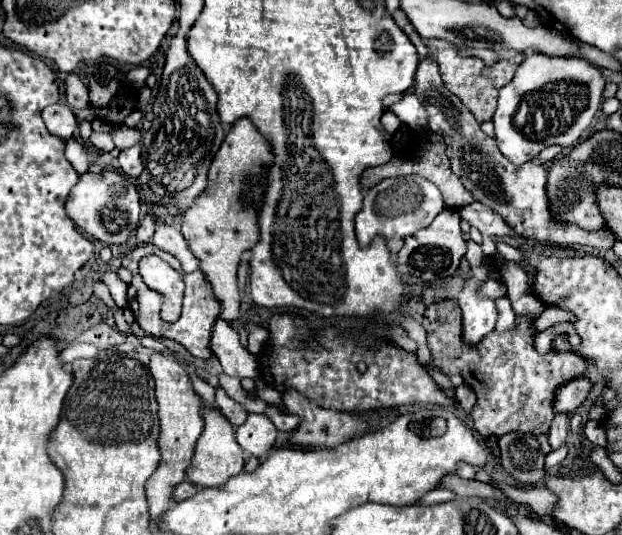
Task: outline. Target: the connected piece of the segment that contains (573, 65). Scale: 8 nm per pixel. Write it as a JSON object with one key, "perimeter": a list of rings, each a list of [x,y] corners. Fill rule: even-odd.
{"perimeter":[[[534,52],[524,58],[524,62],[518,66],[512,82],[500,90],[498,96],[498,108],[492,118],[496,128],[496,144],[506,158],[510,158],[514,164],[524,164],[538,156],[538,152],[546,146],[558,144],[558,146],[574,146],[582,132],[590,126],[594,114],[598,112],[602,104],[602,92],[604,92],[604,76],[602,72],[592,66],[588,60],[578,56],[546,56],[542,52]]]}

